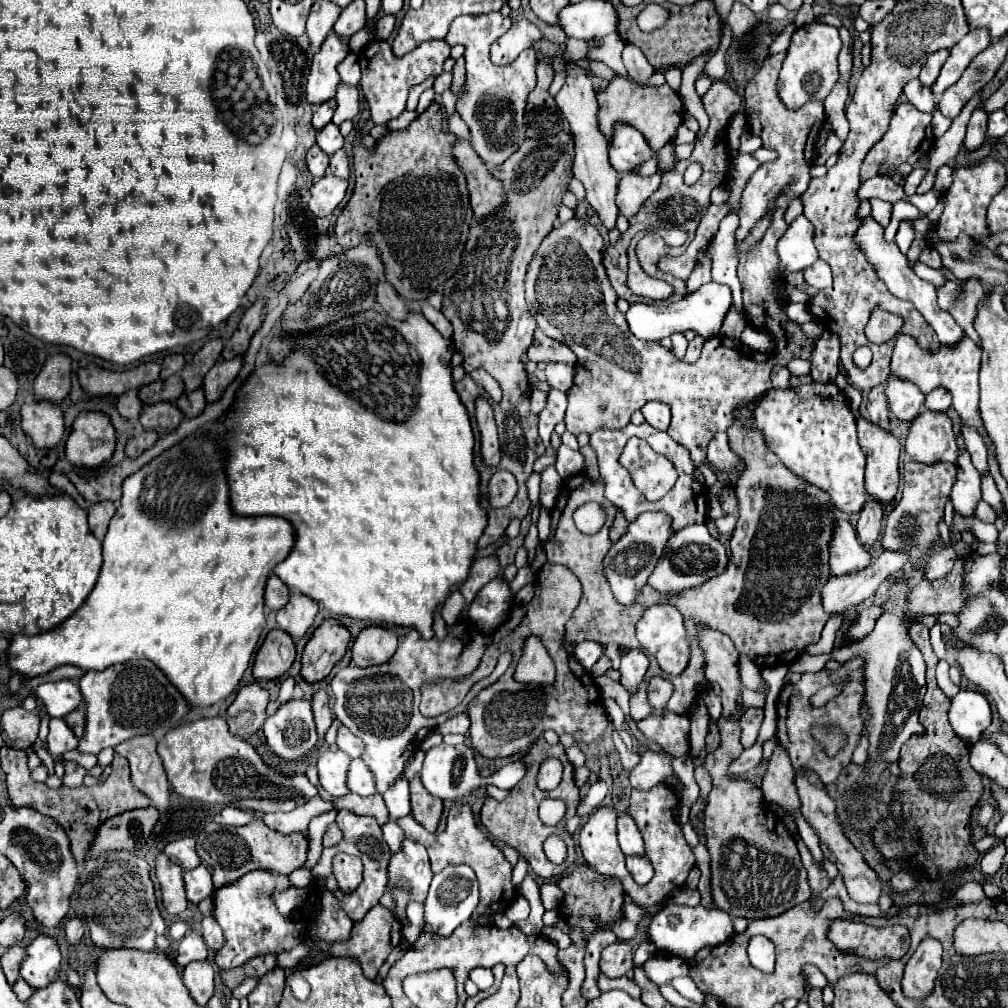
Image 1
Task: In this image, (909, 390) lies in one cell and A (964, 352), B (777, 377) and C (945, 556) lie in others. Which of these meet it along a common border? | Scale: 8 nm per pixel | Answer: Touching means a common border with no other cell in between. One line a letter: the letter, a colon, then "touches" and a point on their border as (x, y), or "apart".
A: touches (909, 381)
B: apart
C: apart

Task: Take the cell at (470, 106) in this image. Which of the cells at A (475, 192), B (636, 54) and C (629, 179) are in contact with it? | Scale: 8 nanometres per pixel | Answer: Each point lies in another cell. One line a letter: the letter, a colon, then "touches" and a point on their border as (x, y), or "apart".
A: touches (478, 155)
B: apart
C: apart

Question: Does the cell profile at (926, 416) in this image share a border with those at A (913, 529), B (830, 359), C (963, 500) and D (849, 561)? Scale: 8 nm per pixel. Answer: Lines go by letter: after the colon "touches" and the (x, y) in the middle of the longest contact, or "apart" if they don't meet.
A: touches (932, 463)
B: apart
C: touches (957, 455)
D: apart

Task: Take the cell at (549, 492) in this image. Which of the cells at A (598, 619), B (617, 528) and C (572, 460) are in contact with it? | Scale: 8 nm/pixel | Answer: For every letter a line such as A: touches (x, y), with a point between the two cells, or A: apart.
A: touches (557, 496)
B: apart
C: touches (558, 472)

